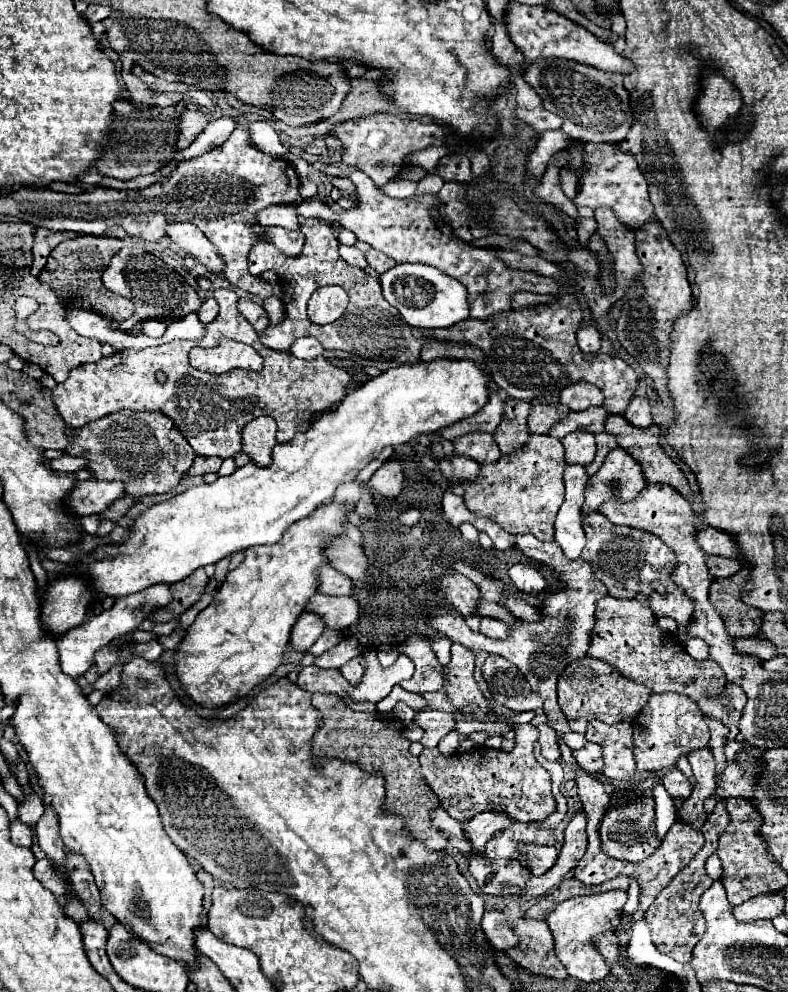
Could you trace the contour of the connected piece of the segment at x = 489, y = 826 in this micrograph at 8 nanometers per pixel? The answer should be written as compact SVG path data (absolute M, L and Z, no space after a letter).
M494 812L476 814L470 822L464 824L464 834L472 844L472 854L480 854L482 846L486 846L486 842L494 838L498 830L504 830L512 822L514 820L506 818L504 814L494 814Z

